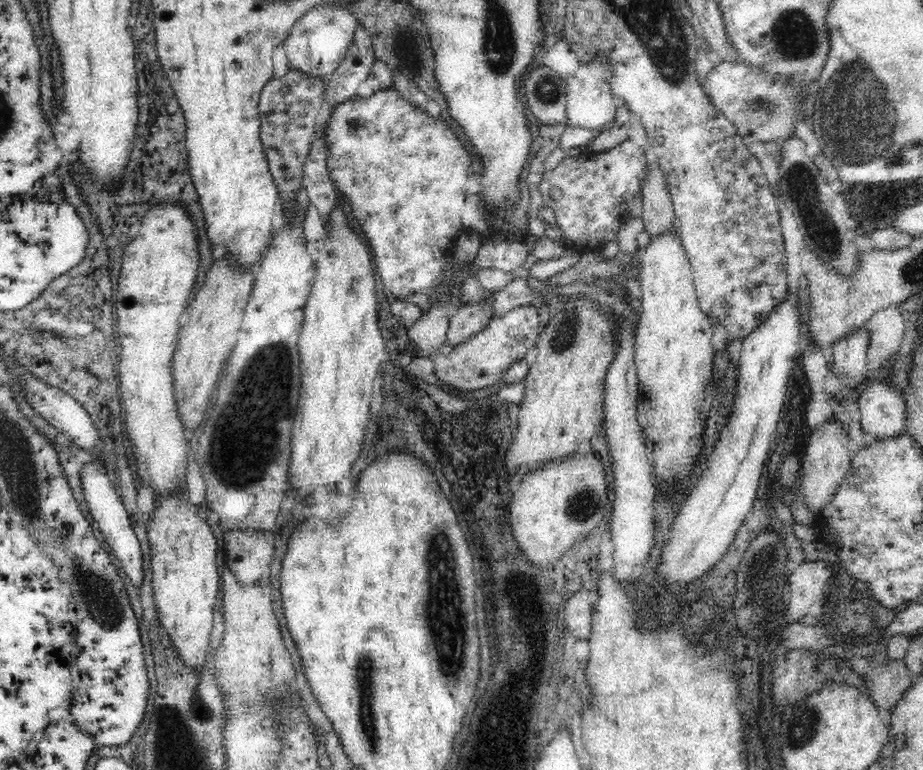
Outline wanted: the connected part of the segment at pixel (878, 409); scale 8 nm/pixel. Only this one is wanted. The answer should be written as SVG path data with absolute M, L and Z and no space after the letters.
M876 380L870 382L862 394L854 394L862 412L862 428L874 436L874 440L884 436L894 436L905 429L907 408L902 393L892 382Z

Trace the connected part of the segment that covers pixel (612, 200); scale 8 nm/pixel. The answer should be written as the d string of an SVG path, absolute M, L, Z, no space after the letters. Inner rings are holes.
M628 139L615 148L604 153L585 153L576 157L566 157L556 168L546 170L539 184L540 194L545 206L552 208L557 226L563 231L566 248L577 250L578 253L601 251L606 242L616 238L623 221L620 220L618 206L627 202L629 198L640 195L644 188L644 180L648 180L646 152L642 146Z

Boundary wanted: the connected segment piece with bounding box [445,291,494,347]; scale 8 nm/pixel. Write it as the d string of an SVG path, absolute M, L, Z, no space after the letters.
M485 291L484 300L479 303L462 305L458 313L449 320L445 344L456 346L474 334L482 332L492 320L492 302L494 297Z

